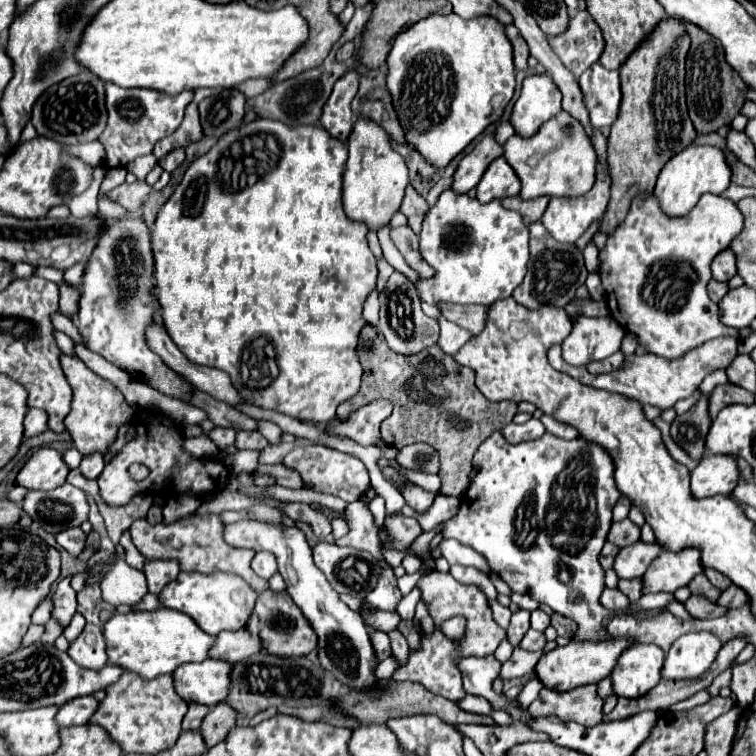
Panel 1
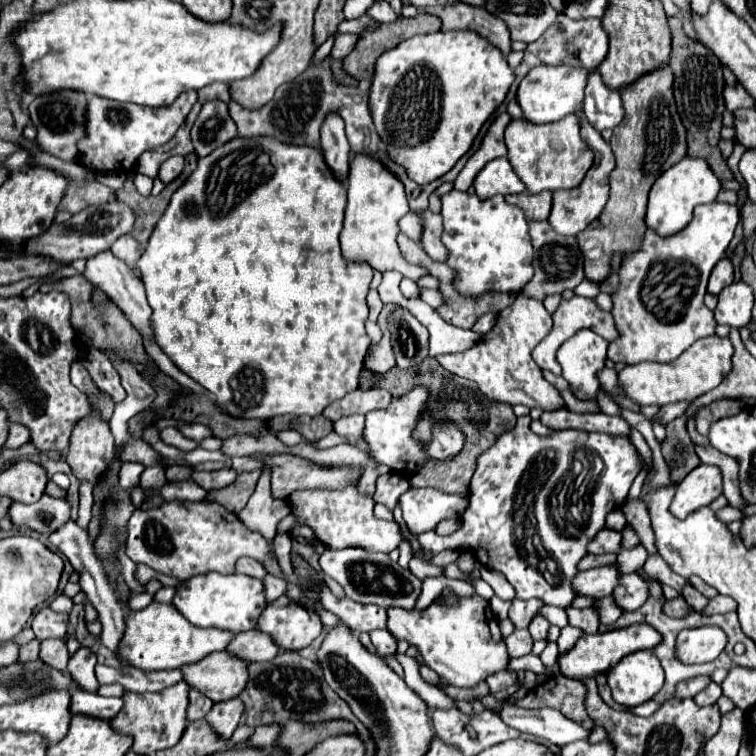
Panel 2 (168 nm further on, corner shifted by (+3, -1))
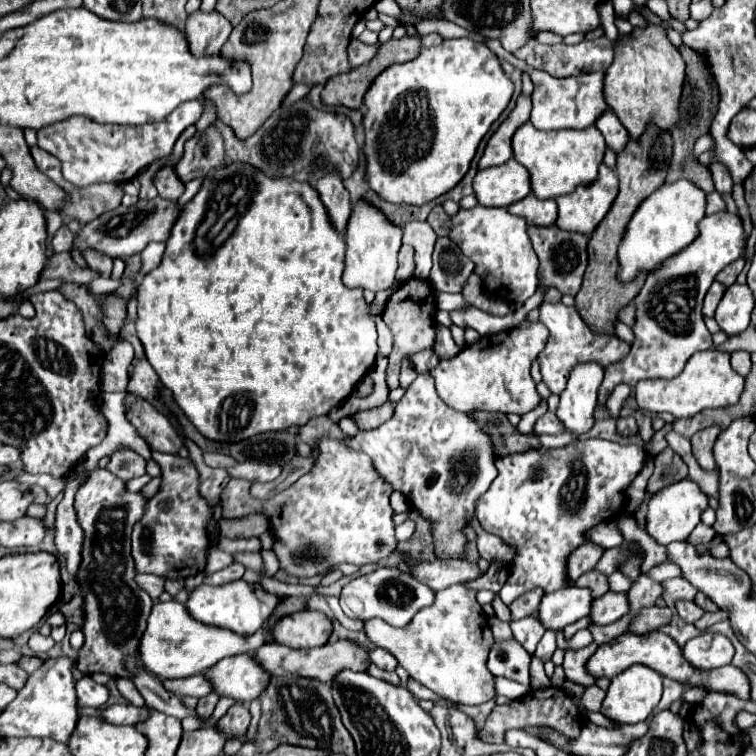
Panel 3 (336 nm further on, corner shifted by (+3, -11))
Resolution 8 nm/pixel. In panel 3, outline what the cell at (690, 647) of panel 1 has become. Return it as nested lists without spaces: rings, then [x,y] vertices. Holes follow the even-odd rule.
[[[711,631],[697,635],[695,639],[691,639],[691,643],[687,643],[687,647],[683,647],[685,659],[701,671],[711,671],[729,665],[733,653],[735,649],[731,641],[725,635],[711,633]]]

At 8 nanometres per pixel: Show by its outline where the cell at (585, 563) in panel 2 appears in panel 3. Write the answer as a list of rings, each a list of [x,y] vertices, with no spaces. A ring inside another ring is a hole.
[[[591,569],[591,571],[583,573],[583,575],[577,579],[575,585],[579,585],[579,587],[589,587],[595,597],[599,597],[599,595],[603,595],[603,593],[609,591],[607,575],[603,575],[603,573],[597,571],[597,569]]]

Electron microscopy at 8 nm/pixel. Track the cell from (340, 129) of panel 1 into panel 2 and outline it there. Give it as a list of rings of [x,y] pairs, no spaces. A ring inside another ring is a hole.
[[[331,113],[321,127],[321,153],[333,177],[339,179],[339,183],[345,183],[351,149],[345,137],[345,123],[339,121],[337,113]]]

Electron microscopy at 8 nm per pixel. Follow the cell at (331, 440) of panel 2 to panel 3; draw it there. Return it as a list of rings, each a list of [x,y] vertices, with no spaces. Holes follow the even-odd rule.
[[[429,373],[419,375],[407,387],[403,399],[395,403],[389,421],[377,429],[345,437],[341,443],[351,451],[361,449],[369,455],[377,473],[387,479],[395,491],[401,491],[423,517],[439,525],[433,527],[437,557],[461,559],[465,545],[461,527],[475,513],[475,499],[487,491],[497,475],[497,467],[493,465],[495,455],[491,451],[491,441],[479,431],[479,425],[467,413],[455,411],[439,399]],[[461,467],[469,469],[467,483],[457,483],[457,487],[453,487]]]

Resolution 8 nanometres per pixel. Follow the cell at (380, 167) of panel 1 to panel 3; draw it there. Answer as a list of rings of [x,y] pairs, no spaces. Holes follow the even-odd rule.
[[[359,199],[353,205],[353,213],[349,217],[347,231],[345,231],[347,251],[345,251],[343,283],[347,287],[363,287],[375,293],[381,289],[389,289],[395,281],[401,237],[403,237],[403,229],[397,227],[393,221],[389,221],[379,207],[371,205],[365,199]]]

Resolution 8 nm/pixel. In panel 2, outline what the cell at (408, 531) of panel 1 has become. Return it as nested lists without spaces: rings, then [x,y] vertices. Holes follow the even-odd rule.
[[[525,415],[517,418],[516,425],[505,435],[501,435],[497,439],[497,443],[485,451],[479,459],[477,459],[477,469],[475,475],[471,479],[471,493],[469,493],[469,507],[463,513],[463,527],[459,531],[455,531],[449,537],[434,537],[434,530],[427,531],[423,535],[417,537],[417,541],[421,543],[423,549],[429,549],[433,553],[441,553],[443,549],[471,549],[475,553],[475,557],[487,567],[487,569],[495,569],[499,573],[505,575],[505,579],[513,585],[515,593],[519,599],[531,599],[537,597],[541,599],[545,605],[555,605],[561,609],[567,609],[571,605],[571,601],[575,599],[575,591],[571,587],[571,579],[577,575],[577,563],[581,561],[581,557],[587,553],[587,543],[595,537],[595,533],[599,533],[599,529],[605,527],[605,517],[609,511],[621,507],[627,501],[627,493],[629,487],[633,483],[633,479],[637,477],[637,473],[641,471],[641,461],[637,455],[637,449],[633,447],[629,437],[615,437],[615,435],[607,435],[607,433],[587,433],[587,431],[575,431],[575,429],[563,429],[563,431],[553,431],[551,435],[539,437],[530,429],[532,418]]]

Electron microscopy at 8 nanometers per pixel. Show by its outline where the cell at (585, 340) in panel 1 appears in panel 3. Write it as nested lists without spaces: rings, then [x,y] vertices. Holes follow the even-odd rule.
[[[597,361],[577,363],[571,373],[565,391],[561,393],[561,403],[557,415],[561,423],[573,435],[583,435],[591,429],[593,409],[597,405],[599,387],[603,381],[603,367]]]

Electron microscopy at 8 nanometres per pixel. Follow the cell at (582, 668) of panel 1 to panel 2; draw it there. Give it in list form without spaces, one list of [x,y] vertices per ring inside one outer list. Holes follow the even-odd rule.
[[[629,625],[623,629],[613,629],[607,633],[595,633],[595,635],[583,635],[571,651],[567,651],[563,657],[559,657],[561,673],[571,679],[585,679],[585,677],[595,677],[597,673],[607,671],[609,667],[617,665],[625,655],[641,651],[641,649],[653,649],[663,641],[659,633],[651,625]]]

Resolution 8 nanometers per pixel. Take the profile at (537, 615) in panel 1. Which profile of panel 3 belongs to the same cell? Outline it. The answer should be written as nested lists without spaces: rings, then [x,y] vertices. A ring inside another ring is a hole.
[[[545,631],[545,635],[541,637],[541,641],[539,641],[537,649],[535,649],[535,657],[539,657],[543,663],[549,661],[553,651],[555,651],[555,647],[557,647],[555,645],[555,633],[553,631]]]

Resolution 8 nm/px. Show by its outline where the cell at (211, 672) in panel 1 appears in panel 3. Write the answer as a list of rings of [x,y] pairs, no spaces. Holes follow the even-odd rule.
[[[233,655],[231,659],[221,659],[203,675],[219,697],[231,697],[239,703],[251,703],[257,699],[271,677],[253,661],[251,655]]]

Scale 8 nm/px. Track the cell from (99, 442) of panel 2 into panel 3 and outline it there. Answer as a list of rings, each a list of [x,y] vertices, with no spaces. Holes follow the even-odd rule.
[[[93,469],[75,493],[75,511],[79,525],[85,531],[83,559],[79,567],[79,585],[85,591],[85,643],[79,649],[77,669],[85,675],[107,673],[115,677],[129,677],[123,657],[137,653],[139,639],[145,631],[151,613],[151,597],[137,587],[135,567],[131,557],[131,531],[143,517],[147,507],[143,493],[131,493],[125,481],[107,469]]]

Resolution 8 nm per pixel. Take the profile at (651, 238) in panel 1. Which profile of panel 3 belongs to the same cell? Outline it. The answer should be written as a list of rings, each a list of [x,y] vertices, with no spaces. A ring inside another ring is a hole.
[[[729,211],[705,215],[699,221],[699,237],[687,245],[677,255],[665,259],[657,269],[653,269],[639,295],[633,299],[635,305],[635,325],[633,343],[627,357],[605,367],[605,379],[599,391],[599,403],[603,405],[601,393],[613,391],[617,383],[629,383],[631,387],[641,379],[653,377],[675,377],[683,371],[687,359],[695,351],[711,349],[711,333],[703,323],[703,297],[711,287],[715,275],[743,255],[745,233],[739,215]]]

